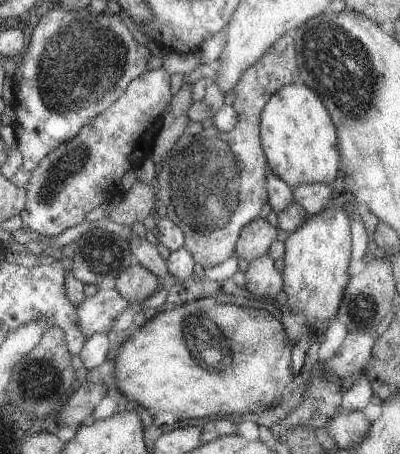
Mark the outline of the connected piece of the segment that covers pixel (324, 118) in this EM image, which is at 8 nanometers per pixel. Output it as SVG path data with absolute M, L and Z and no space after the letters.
M301 81L283 86L264 105L260 140L272 172L292 188L301 184L329 184L341 170L337 128L321 98Z

